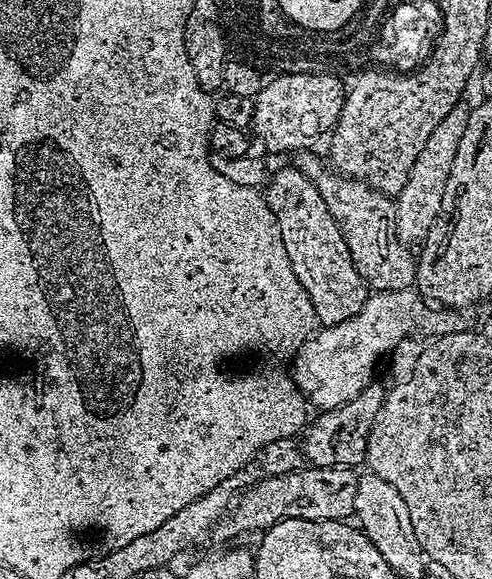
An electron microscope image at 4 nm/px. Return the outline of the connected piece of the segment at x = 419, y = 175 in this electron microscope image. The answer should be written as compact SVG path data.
M454 108L442 119L440 125L424 143L416 164L412 167L408 182L396 196L398 236L404 242L423 240L429 236L428 232L436 217L441 215L445 206L446 190L450 187L452 165L455 163L456 150L460 139L467 127L467 112L461 108Z

